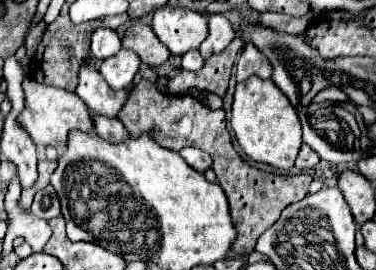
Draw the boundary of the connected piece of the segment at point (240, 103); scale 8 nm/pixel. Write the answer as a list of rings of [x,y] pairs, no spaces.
[[[249,77],[249,81],[237,83],[231,127],[249,159],[285,171],[293,167],[301,147],[301,123],[295,109],[289,105],[289,99],[277,89],[277,85],[273,85],[271,79]]]

